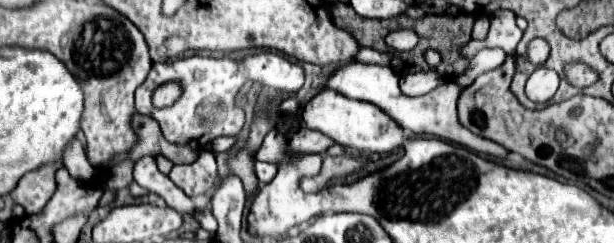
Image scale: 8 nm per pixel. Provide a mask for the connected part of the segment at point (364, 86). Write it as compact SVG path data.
M349 62L349 64L339 66L327 78L325 88L335 90L335 92L339 92L339 94L343 94L347 98L365 100L365 102L371 102L371 104L379 106L381 110L385 110L407 132L439 136L443 140L463 144L463 146L467 146L467 148L471 148L471 150L475 150L479 154L487 154L487 156L493 156L493 158L507 158L507 154L509 154L501 144L495 144L491 140L475 136L473 132L469 132L467 128L463 128L459 124L459 120L457 120L457 98L459 98L463 86L457 86L457 82L447 82L443 86L437 86L435 90L431 90L425 96L409 98L409 96L401 94L401 90L399 90L399 76L389 66Z

